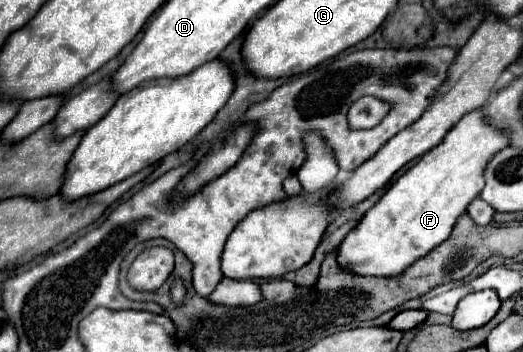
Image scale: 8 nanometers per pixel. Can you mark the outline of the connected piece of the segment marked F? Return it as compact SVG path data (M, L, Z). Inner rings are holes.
M481 110L469 112L447 132L439 146L431 148L415 166L399 176L397 182L379 198L379 202L361 218L357 228L351 230L341 242L337 260L341 264L349 264L351 272L361 276L397 276L397 272L403 272L403 268L425 256L431 248L441 244L451 234L455 220L465 212L467 204L483 188L483 168L487 160L491 160L491 156L505 146L507 138L501 132L495 132L495 128L487 128L487 124L483 124Z

